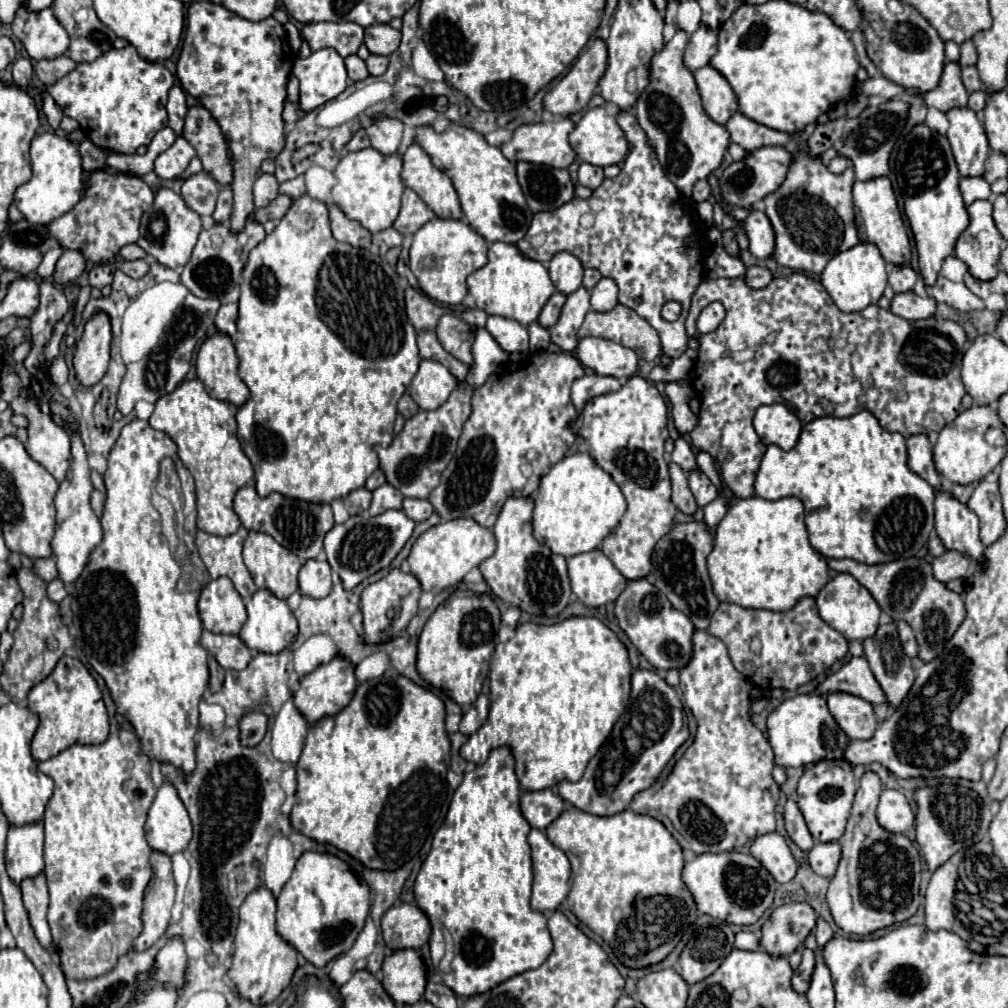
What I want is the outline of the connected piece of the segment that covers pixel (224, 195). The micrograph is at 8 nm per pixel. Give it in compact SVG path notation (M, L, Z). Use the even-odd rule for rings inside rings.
M222 188L218 194L218 202L216 202L216 210L212 214L216 224L224 224L230 220L232 214L232 190L230 188Z

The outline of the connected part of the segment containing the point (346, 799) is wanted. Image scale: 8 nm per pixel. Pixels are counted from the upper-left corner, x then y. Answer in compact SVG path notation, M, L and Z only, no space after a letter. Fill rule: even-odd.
M390 672L390 674L384 674L376 680L368 680L364 684L358 686L354 698L350 700L350 704L340 710L336 716L324 716L322 720L318 720L310 730L308 730L308 736L306 736L306 742L304 742L304 750L302 750L302 756L298 760L298 800L290 812L290 820L292 820L292 826L296 830L300 830L302 834L310 836L312 840L318 840L318 842L328 842L344 852L348 852L350 856L358 858L364 866L368 868L378 868L378 870L396 870L400 868L404 862L412 860L422 844L426 842L426 838L434 832L436 828L436 822L440 818L440 812L442 812L442 806L448 798L448 782L446 782L446 772L448 772L448 764L446 764L446 756L450 756L450 738L448 738L448 732L444 728L444 718L446 718L446 710L444 710L444 702L434 694L430 692L428 688L422 688L418 684L414 684L410 678L398 674L398 672Z

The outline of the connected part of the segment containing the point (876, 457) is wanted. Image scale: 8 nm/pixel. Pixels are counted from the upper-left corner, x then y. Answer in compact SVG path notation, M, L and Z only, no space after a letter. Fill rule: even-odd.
M860 410L854 416L822 416L802 426L792 450L768 446L754 482L756 494L766 500L794 496L804 502L810 544L824 558L852 558L864 564L882 564L916 556L934 530L934 488L908 468L906 440L888 432L876 416Z

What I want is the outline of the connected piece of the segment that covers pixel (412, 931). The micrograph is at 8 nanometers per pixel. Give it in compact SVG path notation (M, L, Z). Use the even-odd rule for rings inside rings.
M402 902L400 906L392 906L382 916L382 934L386 946L392 950L402 948L422 948L430 938L430 920L428 916L414 904Z

